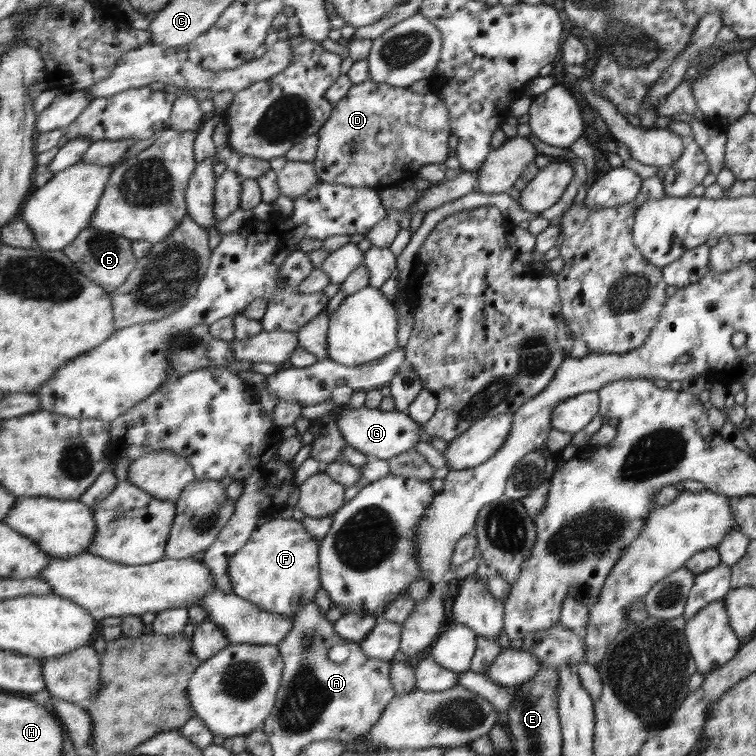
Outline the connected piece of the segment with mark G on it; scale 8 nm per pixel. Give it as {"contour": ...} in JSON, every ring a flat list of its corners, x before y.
{"contour":[[348,405,337,406,332,410,336,415,338,429,346,438,346,442,356,450,367,454,374,454,376,458,388,460,398,454,406,453,406,450,416,448,420,442,420,428,423,423,410,417,402,411,383,411,372,408,349,408]]}

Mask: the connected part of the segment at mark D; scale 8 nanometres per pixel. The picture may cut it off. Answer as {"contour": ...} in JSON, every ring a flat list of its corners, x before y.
{"contour":[[368,79,353,84,340,102,333,104,333,112,318,135,314,169,324,182,351,187,370,187,376,190,400,187,403,182,415,178,426,164,444,163,448,158,450,114,442,99,432,92,419,94,412,89,390,86]]}

